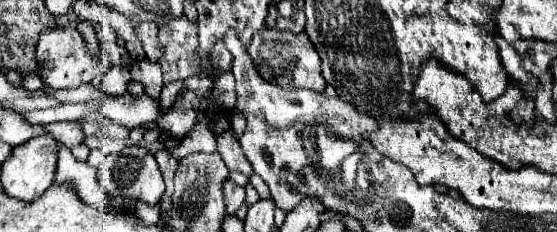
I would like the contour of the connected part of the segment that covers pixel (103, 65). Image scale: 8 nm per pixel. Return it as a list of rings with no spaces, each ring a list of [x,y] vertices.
[[[64,26],[64,28],[56,28],[46,32],[46,36],[42,36],[40,40],[40,48],[46,48],[46,54],[38,58],[38,64],[42,68],[40,78],[50,86],[50,88],[78,88],[84,82],[92,82],[96,76],[104,74],[110,68],[110,56],[106,52],[102,52],[102,60],[94,62],[84,38],[80,36],[80,32],[76,28]]]

